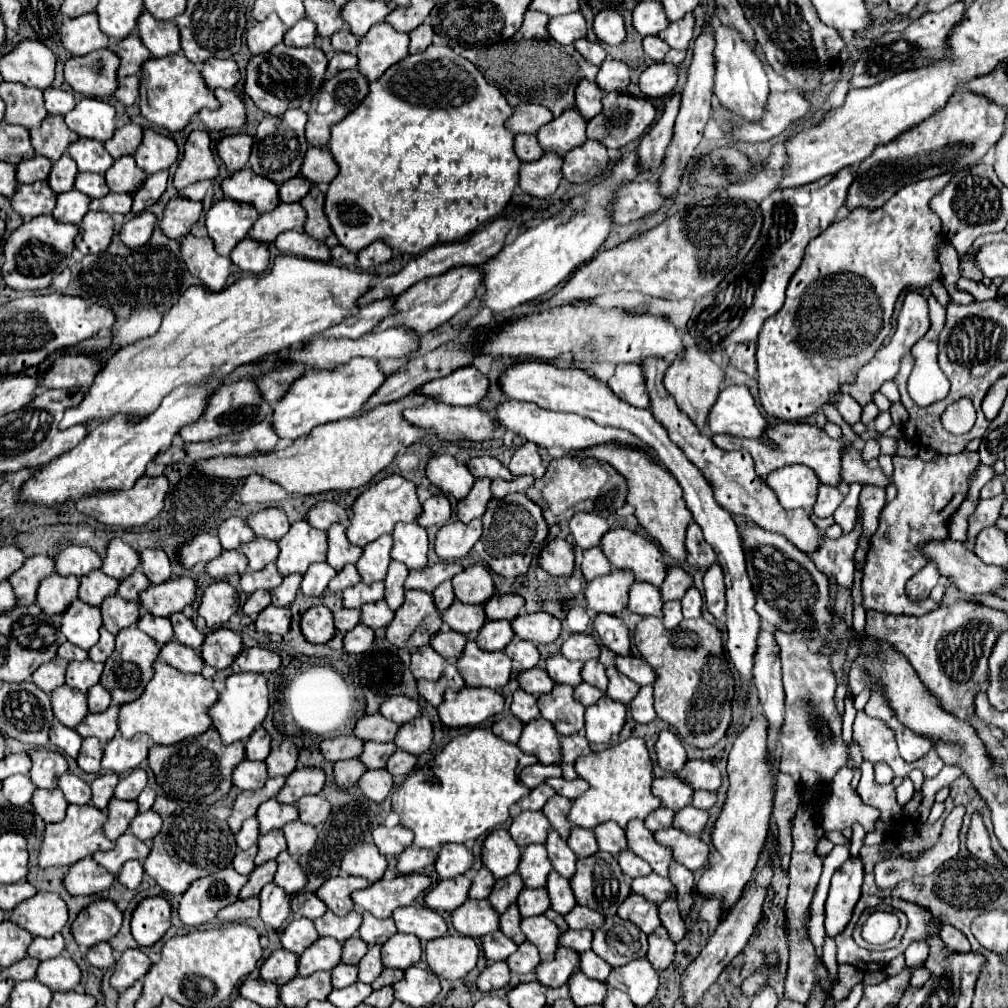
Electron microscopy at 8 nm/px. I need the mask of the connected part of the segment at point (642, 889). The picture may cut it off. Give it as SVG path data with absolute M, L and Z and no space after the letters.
M647 874L647 876L639 876L631 882L631 890L643 898L647 898L649 902L659 904L661 900L669 900L675 896L675 888L671 884L669 878L661 878L657 874Z

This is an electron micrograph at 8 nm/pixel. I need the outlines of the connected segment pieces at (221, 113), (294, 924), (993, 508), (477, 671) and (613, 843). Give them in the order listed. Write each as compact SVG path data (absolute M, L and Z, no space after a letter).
M217 88L215 96L219 100L217 110L199 110L199 120L207 126L207 130L237 130L245 122L245 108L239 96L235 96L231 90Z
M293 918L281 932L281 946L293 954L301 954L309 944L319 938L315 926L307 918Z
M999 494L991 500L981 500L977 510L973 512L973 516L969 518L969 542L965 544L969 550L973 550L973 544L975 544L975 536L985 528L985 526L993 526L995 520L999 518L1001 514L1001 506L1003 502L1007 500L1007 494Z
M471 638L465 642L465 650L455 664L465 680L465 686L485 686L501 692L511 678L509 656L505 656L505 652L485 652L477 648Z
M613 822L597 824L597 828L593 828L593 834L597 838L599 850L603 850L603 852L609 852L609 854L617 856L617 852L627 848L627 840L625 840L623 828L613 824Z

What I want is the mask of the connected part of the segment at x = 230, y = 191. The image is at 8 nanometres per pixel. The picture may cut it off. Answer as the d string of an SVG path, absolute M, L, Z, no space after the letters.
M251 168L237 170L223 178L221 190L225 198L253 204L259 214L271 212L279 204L277 186L269 178L255 174Z

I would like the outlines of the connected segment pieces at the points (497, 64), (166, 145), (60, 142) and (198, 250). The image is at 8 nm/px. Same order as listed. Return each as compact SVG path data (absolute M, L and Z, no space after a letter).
M527 10L521 28L505 40L503 44L489 48L487 52L473 48L473 64L481 70L481 74L487 78L489 84L499 88L499 92L507 98L511 106L519 102L533 102L549 108L555 116L559 116L563 110L569 110L575 106L575 86L577 80L587 78L595 80L597 66L589 64L573 46L557 46L555 42L545 36L545 24L549 22L549 16L541 12Z
M145 128L143 142L133 158L145 174L153 174L159 170L167 170L177 160L177 154L177 144L171 136Z
M47 116L41 126L29 130L31 144L35 148L35 154L45 156L49 160L59 160L61 154L65 154L65 148L69 142L77 140L79 136L67 128L63 122L63 116Z
M193 234L183 236L179 252L189 272L195 278L199 278L209 290L217 292L225 286L231 270L231 260L217 254L213 242L207 236L205 238L195 238Z

